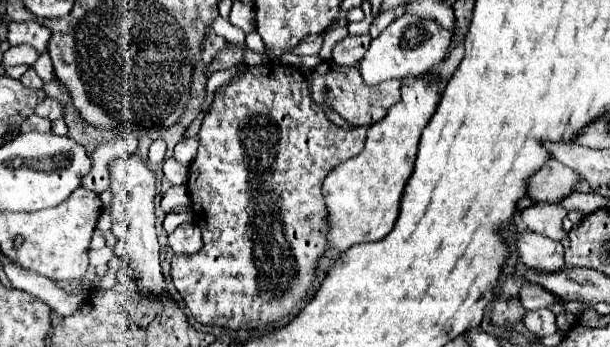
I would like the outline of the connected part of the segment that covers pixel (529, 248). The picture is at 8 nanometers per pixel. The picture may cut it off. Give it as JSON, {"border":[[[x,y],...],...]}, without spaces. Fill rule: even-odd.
{"border":[[[522,231],[518,235],[518,253],[522,263],[532,271],[556,273],[566,267],[562,243],[552,241],[544,235]]]}

